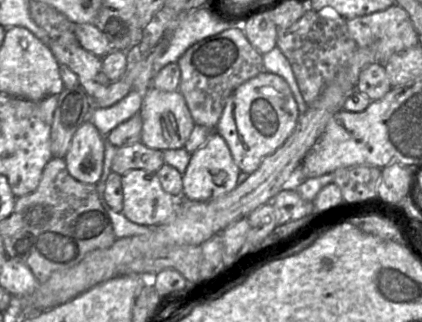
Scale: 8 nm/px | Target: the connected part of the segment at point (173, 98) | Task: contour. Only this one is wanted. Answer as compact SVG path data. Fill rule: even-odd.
M150 87L144 93L139 113L143 123L140 142L152 149L184 148L195 126L185 98L178 90L168 92Z

